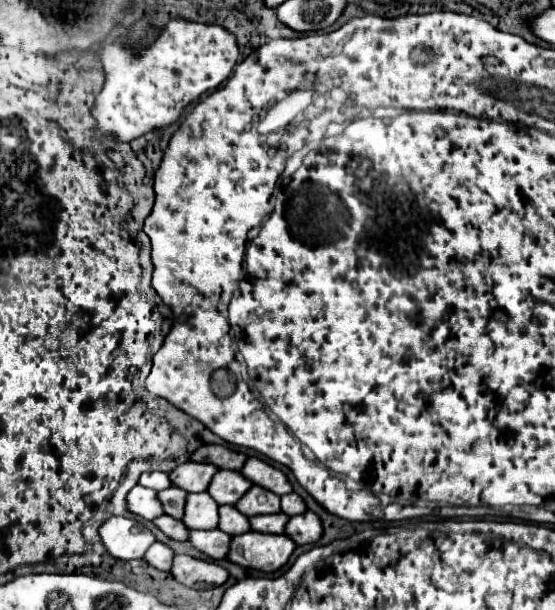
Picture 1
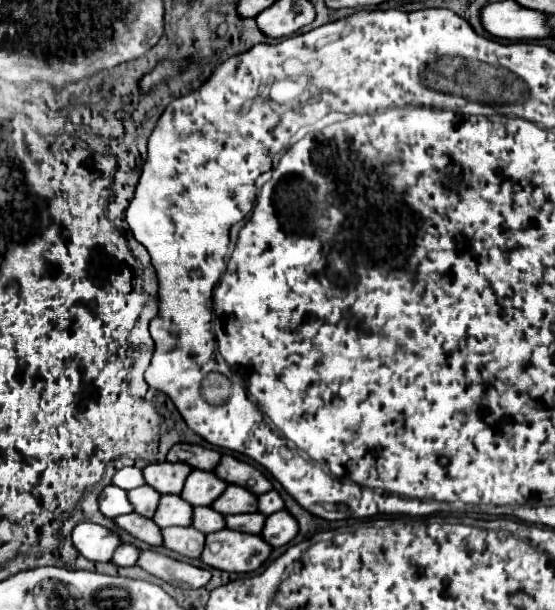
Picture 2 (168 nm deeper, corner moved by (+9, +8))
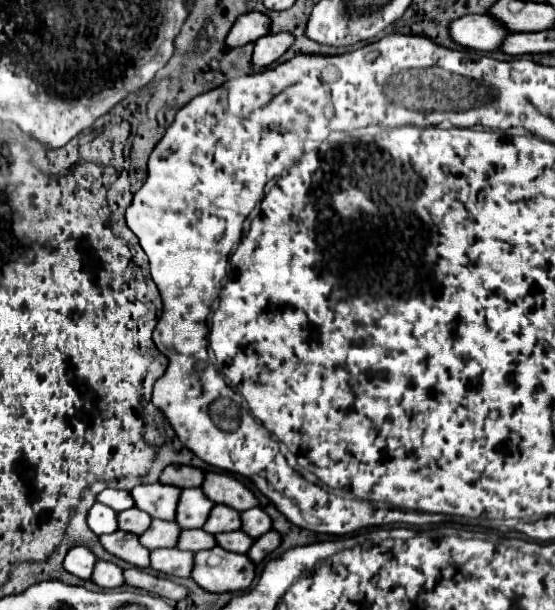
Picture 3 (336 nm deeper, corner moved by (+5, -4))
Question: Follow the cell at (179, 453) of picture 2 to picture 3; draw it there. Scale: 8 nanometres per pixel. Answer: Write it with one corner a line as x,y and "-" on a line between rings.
172,464
160,474
160,482
174,484
178,488
198,488
204,480
204,472
194,466
178,466

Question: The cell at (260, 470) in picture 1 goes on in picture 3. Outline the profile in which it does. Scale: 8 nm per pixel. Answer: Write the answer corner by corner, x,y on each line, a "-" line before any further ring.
206,472
202,490
212,502
232,506
240,512
258,506
258,498
254,496
254,492
226,472

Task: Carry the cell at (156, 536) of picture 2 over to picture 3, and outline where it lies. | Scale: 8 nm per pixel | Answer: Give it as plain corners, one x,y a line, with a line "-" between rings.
118,530
112,534
104,534
104,536
100,536
100,542
110,554
114,554
138,568
150,566
150,550
142,548
140,538
134,536
132,532

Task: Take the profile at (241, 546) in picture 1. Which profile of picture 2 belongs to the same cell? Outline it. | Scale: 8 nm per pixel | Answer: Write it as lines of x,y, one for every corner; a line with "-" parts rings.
220,530
214,534
206,534
206,544
200,560
216,570
230,574
248,574
258,570
272,548
260,538
234,530

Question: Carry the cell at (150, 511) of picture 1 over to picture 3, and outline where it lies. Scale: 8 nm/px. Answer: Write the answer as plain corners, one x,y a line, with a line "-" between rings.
94,504
88,512
88,526
92,528
92,532
96,532
98,536
102,534
110,534
114,530
118,530
118,520
116,520
116,512
112,508
104,508
104,504

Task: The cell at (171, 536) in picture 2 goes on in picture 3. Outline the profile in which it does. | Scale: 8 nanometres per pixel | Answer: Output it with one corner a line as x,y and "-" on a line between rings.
158,548
150,554
150,566
168,576
190,576
194,568
194,552
180,548

